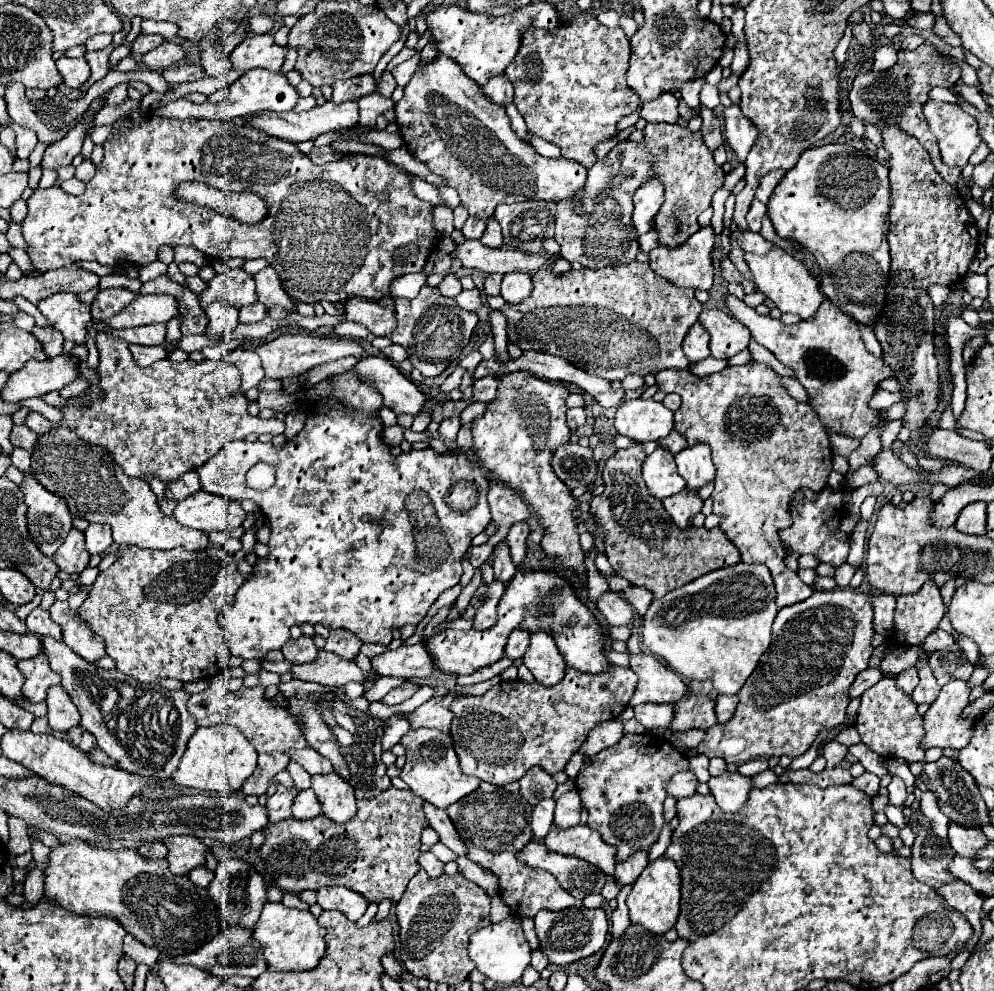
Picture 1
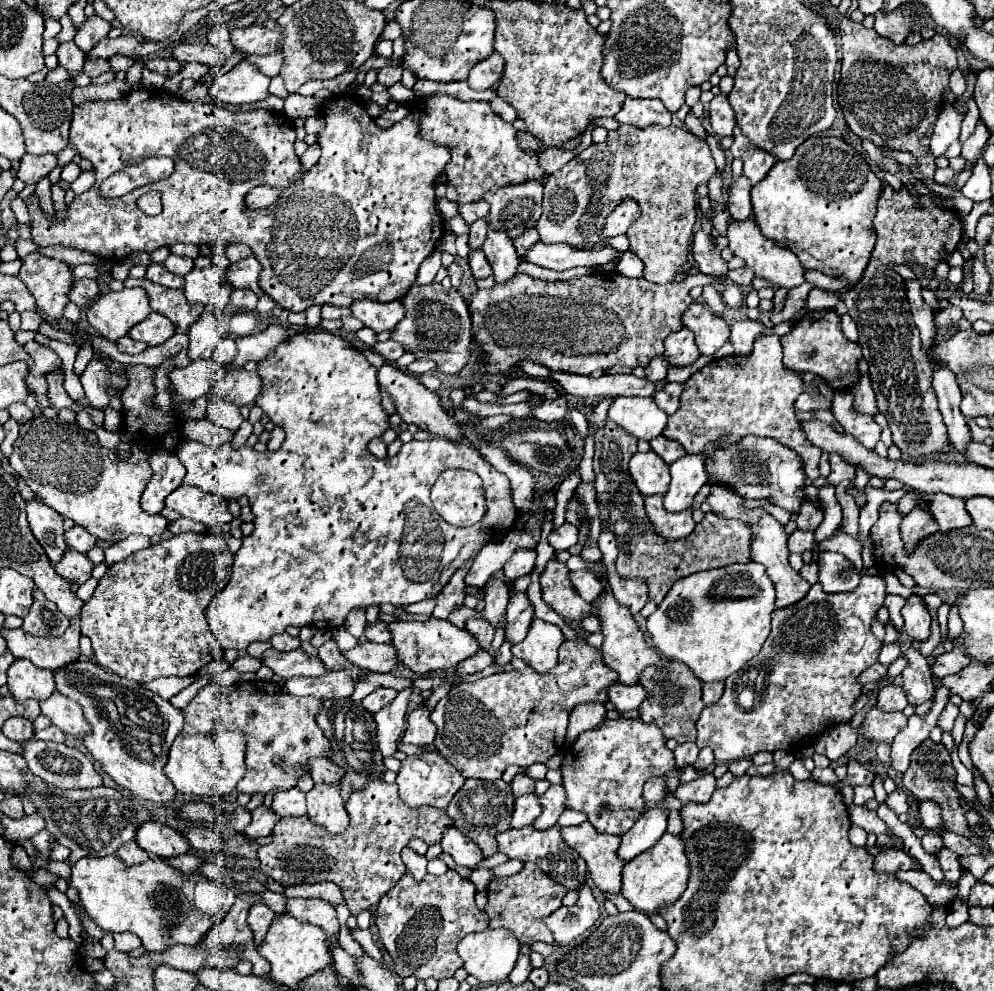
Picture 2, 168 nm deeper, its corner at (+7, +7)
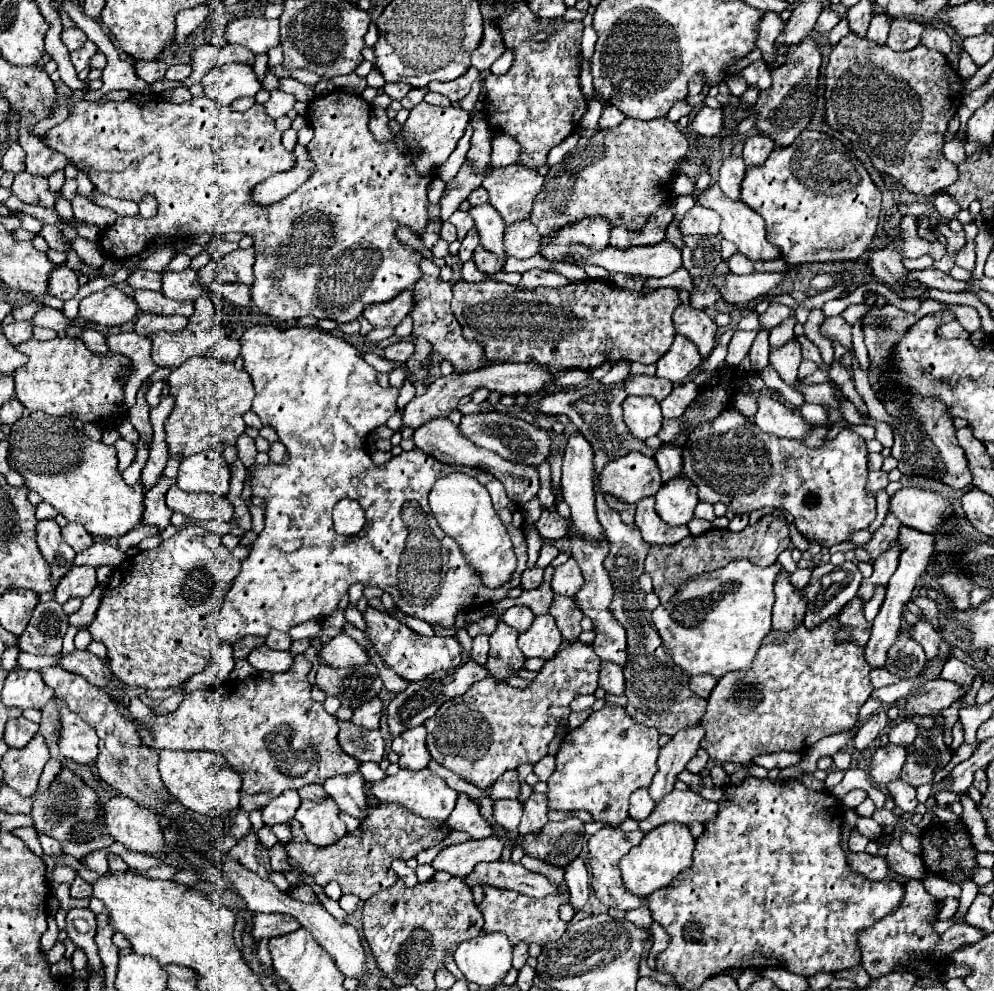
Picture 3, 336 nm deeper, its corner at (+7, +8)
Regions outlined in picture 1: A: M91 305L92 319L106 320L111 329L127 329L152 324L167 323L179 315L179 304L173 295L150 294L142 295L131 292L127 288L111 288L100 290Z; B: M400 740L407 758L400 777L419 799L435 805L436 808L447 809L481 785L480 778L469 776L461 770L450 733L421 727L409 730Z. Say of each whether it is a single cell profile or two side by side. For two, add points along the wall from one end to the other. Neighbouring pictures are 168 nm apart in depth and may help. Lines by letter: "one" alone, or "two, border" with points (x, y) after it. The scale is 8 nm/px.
A: two, border (138, 294), (117, 313), (105, 319)
B: one

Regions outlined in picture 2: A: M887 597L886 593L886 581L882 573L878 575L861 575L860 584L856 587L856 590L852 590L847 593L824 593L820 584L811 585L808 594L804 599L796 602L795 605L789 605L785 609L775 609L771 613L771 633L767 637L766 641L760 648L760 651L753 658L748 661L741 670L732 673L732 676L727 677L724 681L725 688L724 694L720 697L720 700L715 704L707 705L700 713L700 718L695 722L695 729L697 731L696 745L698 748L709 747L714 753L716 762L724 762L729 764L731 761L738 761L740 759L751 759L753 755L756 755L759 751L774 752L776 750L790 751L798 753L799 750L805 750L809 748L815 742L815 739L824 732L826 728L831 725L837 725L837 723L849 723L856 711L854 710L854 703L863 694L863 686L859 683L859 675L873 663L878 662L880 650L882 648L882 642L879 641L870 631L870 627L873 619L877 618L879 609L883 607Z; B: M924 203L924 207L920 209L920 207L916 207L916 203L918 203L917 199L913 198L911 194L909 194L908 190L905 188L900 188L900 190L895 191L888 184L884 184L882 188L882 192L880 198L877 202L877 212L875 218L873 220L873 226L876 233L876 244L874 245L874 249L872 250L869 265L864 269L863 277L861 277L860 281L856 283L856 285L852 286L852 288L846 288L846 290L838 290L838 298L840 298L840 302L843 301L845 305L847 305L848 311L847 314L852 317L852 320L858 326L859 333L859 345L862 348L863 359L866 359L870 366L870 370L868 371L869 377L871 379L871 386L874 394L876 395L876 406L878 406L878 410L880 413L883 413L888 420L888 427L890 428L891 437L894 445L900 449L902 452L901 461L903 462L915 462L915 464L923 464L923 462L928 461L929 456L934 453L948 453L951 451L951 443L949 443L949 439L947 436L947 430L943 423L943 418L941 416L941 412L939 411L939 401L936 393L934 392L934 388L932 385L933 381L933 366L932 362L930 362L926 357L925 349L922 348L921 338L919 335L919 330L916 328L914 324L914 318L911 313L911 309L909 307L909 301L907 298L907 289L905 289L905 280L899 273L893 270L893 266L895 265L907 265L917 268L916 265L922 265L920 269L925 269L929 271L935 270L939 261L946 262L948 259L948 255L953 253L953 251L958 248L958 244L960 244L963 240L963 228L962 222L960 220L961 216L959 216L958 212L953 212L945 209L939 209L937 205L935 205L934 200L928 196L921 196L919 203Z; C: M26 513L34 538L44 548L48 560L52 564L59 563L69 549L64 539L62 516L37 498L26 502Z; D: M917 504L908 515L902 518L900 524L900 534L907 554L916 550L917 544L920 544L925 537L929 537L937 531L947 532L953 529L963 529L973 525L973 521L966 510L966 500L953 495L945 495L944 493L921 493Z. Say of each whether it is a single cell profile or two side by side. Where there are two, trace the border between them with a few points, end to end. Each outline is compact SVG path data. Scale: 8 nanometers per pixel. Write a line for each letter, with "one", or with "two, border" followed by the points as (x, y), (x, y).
A: one
B: one
C: one
D: two, border (919, 504), (921, 503), (927, 509), (939, 529)

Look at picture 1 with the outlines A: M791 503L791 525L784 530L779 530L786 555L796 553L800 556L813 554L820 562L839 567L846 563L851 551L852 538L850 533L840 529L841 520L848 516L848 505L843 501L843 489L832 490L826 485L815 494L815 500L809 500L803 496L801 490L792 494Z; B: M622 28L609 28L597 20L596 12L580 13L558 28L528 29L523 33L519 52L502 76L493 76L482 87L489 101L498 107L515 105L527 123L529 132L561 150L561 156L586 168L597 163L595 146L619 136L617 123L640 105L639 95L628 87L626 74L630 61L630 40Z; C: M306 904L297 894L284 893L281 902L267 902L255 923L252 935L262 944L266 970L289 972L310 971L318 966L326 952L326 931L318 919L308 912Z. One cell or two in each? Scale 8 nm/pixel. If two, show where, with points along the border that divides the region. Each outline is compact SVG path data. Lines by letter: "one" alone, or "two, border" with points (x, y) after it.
A: one
B: two, border (505, 73), (504, 75), (513, 89), (513, 102)
C: two, border (281, 903), (288, 907), (305, 909), (307, 911)

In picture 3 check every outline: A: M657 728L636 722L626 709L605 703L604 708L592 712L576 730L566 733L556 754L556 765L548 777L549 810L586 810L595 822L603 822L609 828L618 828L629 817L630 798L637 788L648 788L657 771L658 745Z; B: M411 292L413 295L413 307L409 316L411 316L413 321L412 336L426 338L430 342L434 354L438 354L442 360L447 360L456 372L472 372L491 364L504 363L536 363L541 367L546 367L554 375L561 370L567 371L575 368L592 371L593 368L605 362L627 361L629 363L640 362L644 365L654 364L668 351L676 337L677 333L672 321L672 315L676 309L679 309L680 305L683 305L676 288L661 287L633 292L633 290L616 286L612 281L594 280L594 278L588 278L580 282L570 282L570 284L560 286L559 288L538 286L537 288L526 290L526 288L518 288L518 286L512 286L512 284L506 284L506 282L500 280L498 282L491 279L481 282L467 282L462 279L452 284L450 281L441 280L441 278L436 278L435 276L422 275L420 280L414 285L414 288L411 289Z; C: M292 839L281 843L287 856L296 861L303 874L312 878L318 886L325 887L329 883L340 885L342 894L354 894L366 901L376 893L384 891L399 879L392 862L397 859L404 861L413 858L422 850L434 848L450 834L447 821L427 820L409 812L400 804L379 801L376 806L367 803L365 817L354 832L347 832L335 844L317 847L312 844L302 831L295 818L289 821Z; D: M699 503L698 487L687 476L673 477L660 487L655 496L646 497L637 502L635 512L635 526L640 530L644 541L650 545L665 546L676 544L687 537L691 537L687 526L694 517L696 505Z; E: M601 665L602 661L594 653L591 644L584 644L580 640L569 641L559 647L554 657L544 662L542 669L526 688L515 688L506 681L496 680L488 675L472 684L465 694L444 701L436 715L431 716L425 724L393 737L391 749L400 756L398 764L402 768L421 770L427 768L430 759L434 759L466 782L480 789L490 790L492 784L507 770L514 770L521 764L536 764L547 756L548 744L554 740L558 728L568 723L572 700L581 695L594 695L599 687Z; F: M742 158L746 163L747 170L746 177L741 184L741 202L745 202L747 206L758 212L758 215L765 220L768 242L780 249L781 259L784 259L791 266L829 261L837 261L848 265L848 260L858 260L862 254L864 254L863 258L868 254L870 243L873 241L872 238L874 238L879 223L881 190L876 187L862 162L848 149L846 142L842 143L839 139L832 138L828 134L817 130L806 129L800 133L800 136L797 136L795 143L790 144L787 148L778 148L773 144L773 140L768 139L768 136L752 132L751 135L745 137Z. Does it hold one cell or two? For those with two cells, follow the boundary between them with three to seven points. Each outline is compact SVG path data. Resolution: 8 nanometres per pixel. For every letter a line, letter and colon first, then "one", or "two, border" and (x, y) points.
A: one
B: two, border (453, 284), (450, 309), (459, 323), (461, 334), (467, 340), (477, 342), (491, 363)
C: one
D: two, border (655, 496), (654, 509), (661, 519), (671, 525), (686, 525)
E: two, border (424, 725), (426, 730), (425, 746), (431, 758)
F: two, border (775, 147), (761, 166), (747, 168)

